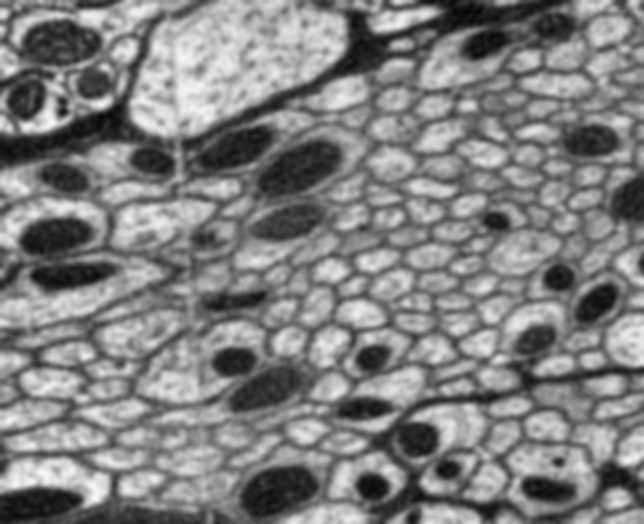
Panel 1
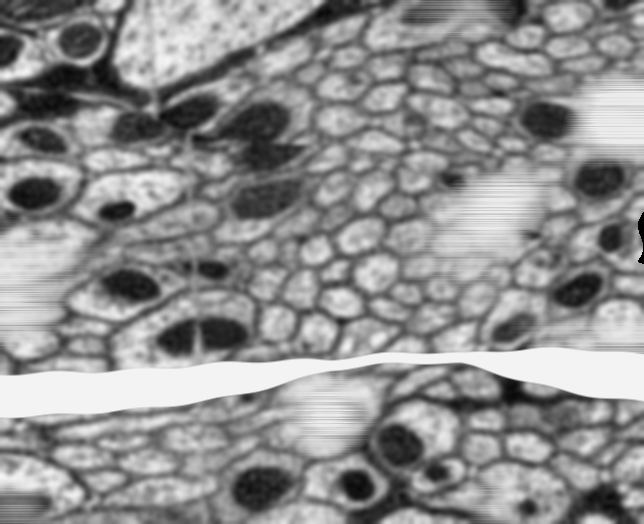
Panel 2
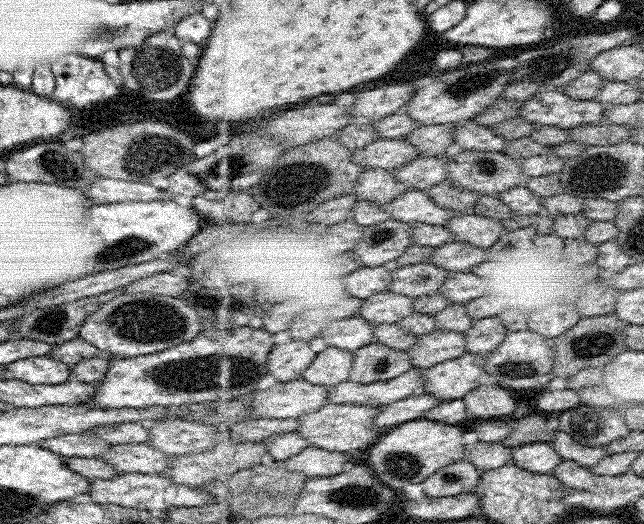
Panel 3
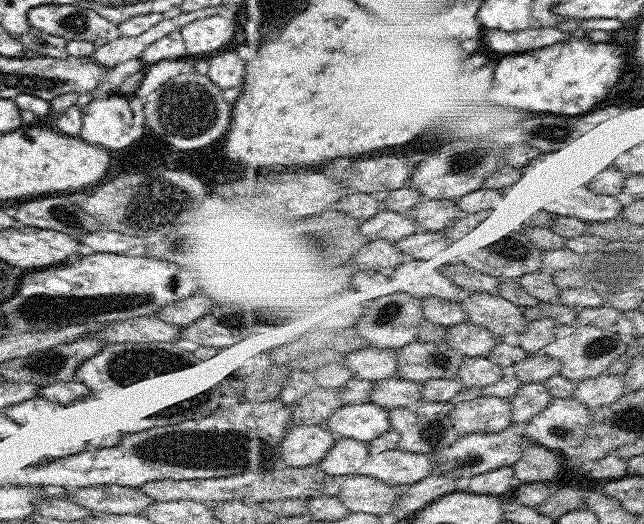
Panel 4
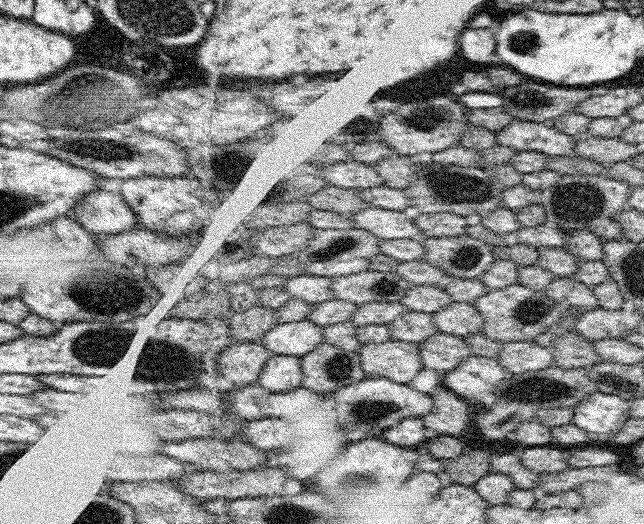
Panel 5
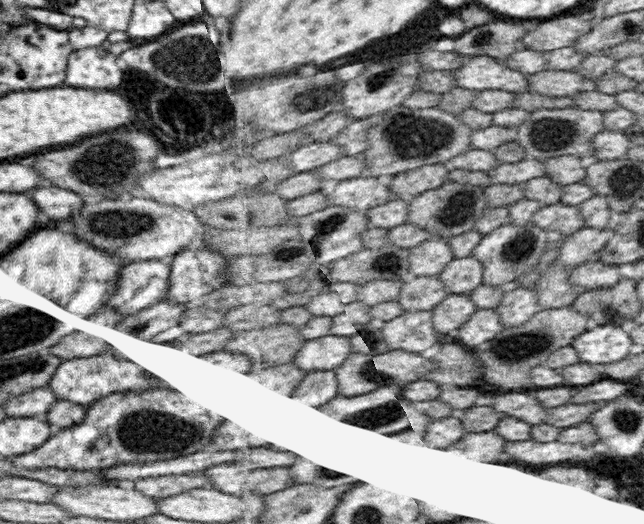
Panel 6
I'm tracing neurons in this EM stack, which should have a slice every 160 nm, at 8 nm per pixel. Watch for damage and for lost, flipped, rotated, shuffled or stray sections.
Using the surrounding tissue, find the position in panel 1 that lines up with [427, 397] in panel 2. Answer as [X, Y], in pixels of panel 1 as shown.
[428, 399]

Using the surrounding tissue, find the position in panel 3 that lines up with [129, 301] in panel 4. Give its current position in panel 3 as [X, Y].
[109, 254]

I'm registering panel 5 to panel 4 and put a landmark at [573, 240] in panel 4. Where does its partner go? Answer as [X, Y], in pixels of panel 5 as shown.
[551, 175]

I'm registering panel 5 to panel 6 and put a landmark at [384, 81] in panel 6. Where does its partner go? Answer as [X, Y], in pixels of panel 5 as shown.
[401, 127]

